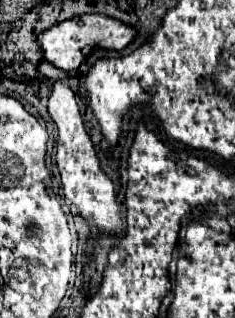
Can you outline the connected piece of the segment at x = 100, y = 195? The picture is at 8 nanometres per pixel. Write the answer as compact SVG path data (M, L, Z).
M55 82L53 92L49 96L49 116L59 128L59 140L57 140L57 166L61 172L61 182L65 188L65 196L81 210L81 216L87 222L97 224L99 228L119 232L121 230L121 218L119 218L119 206L115 202L115 186L109 180L109 176L101 170L97 152L93 148L91 136L83 126L77 100L73 90L65 82Z

